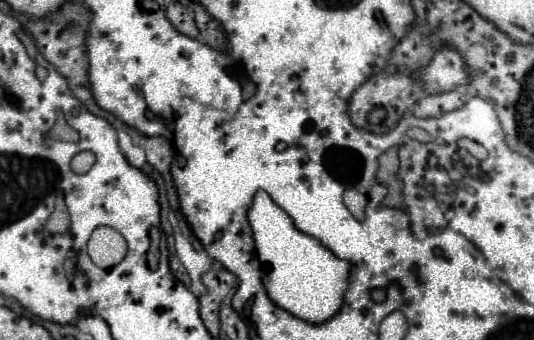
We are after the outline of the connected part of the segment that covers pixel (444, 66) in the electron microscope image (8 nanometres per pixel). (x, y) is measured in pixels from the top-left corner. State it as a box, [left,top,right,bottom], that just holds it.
[419,46,467,94]

